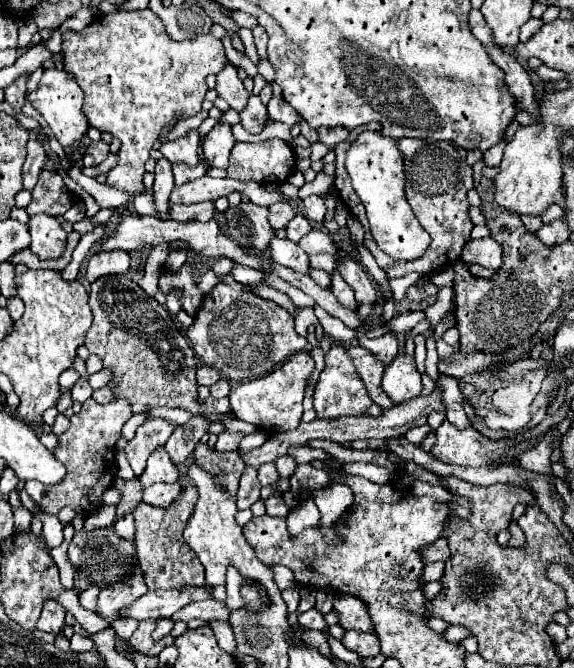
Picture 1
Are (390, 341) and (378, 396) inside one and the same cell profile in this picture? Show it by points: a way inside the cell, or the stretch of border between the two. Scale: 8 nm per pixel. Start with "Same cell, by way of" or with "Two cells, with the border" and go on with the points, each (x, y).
Two cells, with the border (359, 342), (360, 346), (369, 350), (373, 355), (376, 355), (376, 358), (379, 358), (386, 364)

